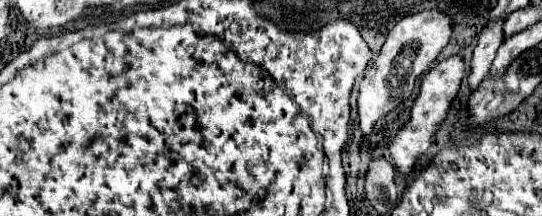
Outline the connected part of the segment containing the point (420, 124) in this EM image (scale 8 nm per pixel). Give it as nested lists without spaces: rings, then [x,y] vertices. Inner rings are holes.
[[[455,54],[455,56],[449,56],[449,58],[441,60],[427,74],[423,74],[421,92],[419,92],[419,96],[417,96],[417,100],[415,100],[415,104],[411,108],[411,118],[409,118],[407,124],[401,126],[401,130],[397,132],[397,136],[395,136],[395,140],[393,140],[391,148],[389,148],[391,162],[395,164],[395,168],[401,174],[407,176],[417,164],[421,164],[423,154],[431,146],[431,140],[433,140],[433,134],[435,134],[437,126],[445,120],[449,104],[459,92],[459,84],[463,80],[463,74],[465,74],[465,64],[463,64],[461,54]]]

